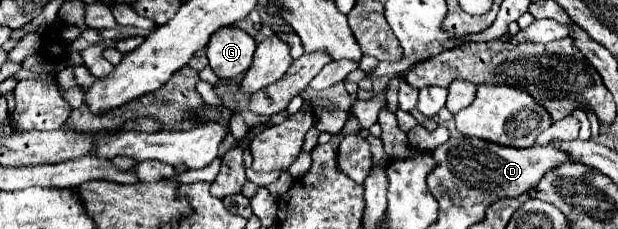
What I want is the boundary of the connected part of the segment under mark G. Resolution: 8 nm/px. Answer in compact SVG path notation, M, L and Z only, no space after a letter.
M220 28L208 42L208 62L220 80L230 80L244 74L252 66L256 42L244 30Z

